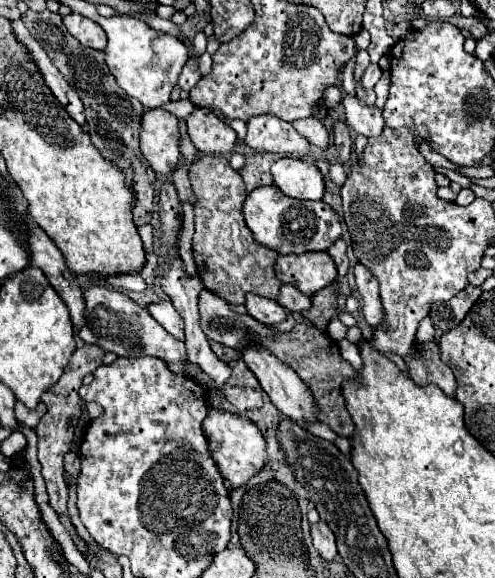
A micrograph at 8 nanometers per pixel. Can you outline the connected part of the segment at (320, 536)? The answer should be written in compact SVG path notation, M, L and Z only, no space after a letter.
M319 521L317 525L311 527L311 537L313 537L313 545L319 551L319 555L325 561L335 561L337 557L337 545L335 545L335 535L333 531L327 527L327 523Z

